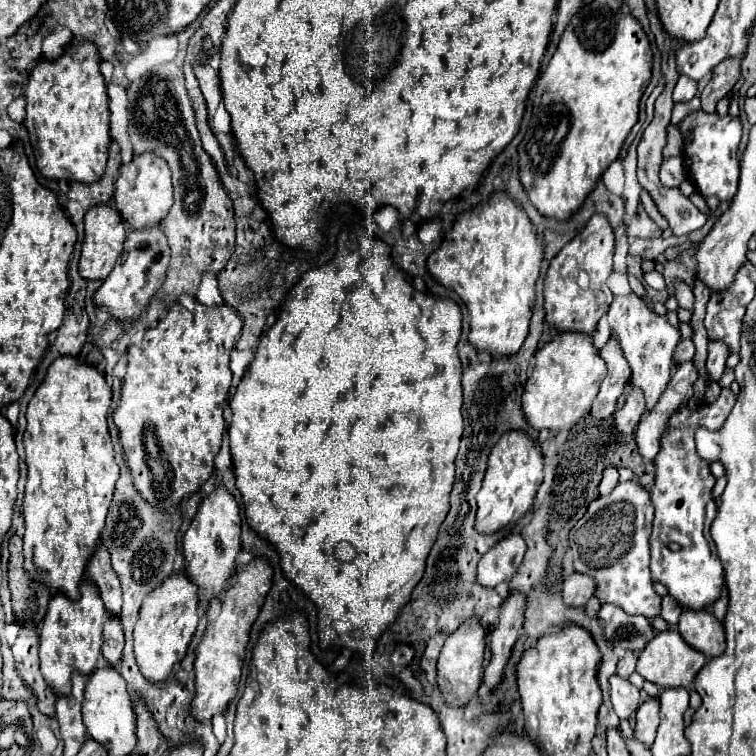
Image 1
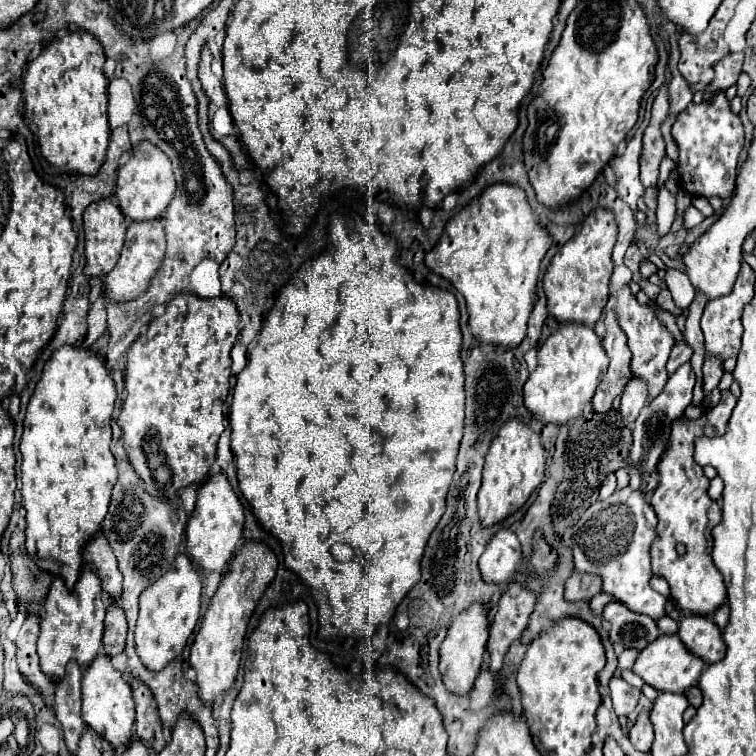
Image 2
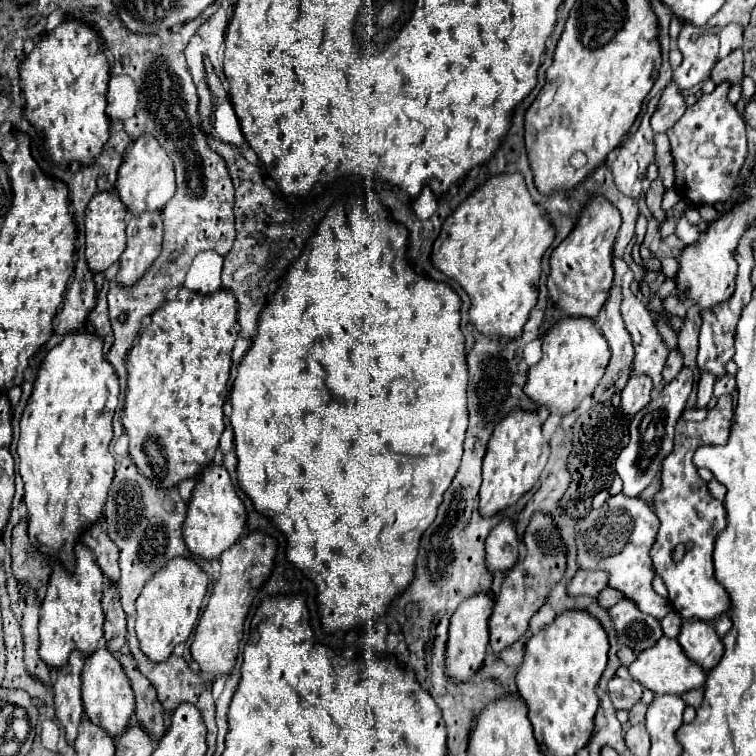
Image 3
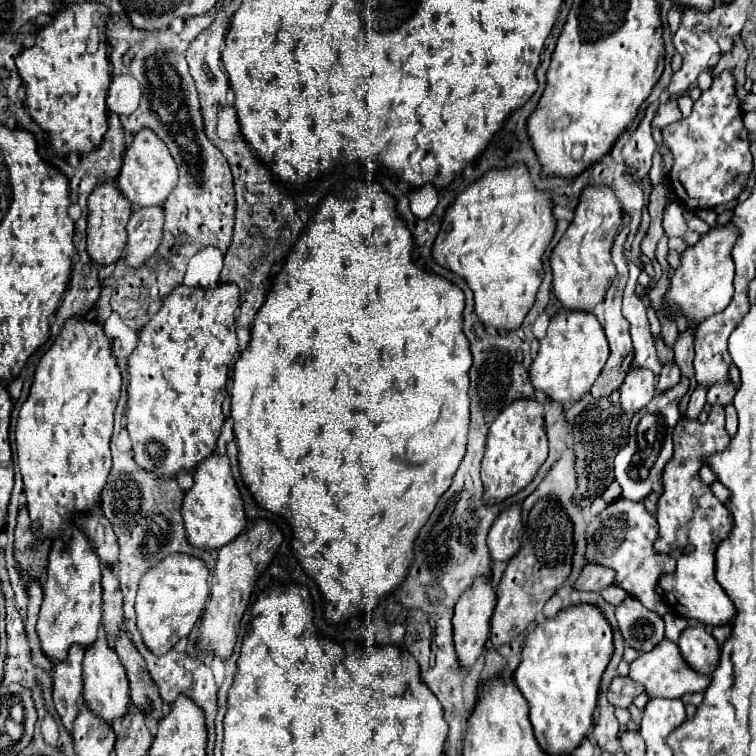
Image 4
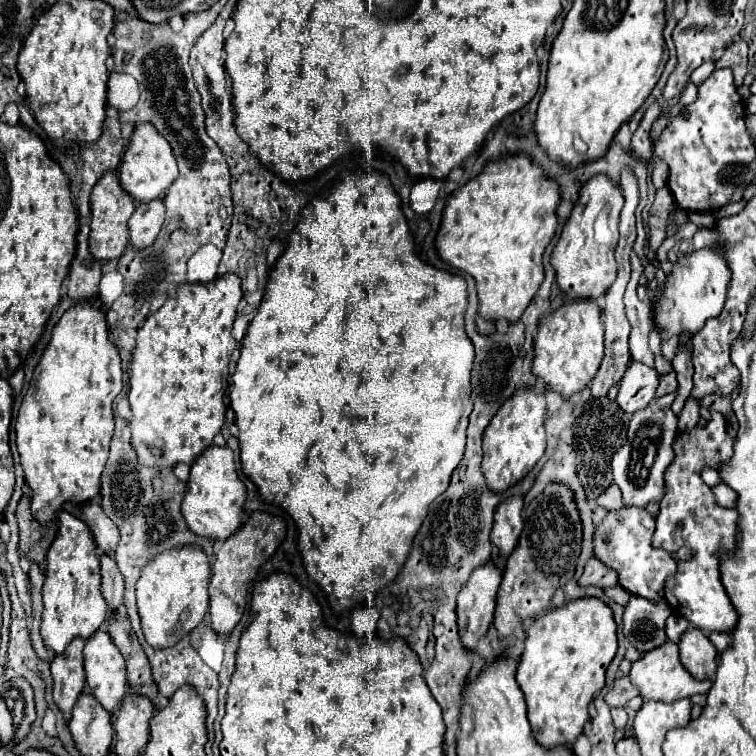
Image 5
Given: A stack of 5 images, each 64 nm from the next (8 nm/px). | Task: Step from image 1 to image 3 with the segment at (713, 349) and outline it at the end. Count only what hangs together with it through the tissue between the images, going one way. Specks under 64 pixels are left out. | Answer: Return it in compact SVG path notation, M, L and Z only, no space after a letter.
M702 376L698 382L698 396L696 396L696 406L694 408L706 408L708 400L712 398L712 388L714 388L714 376Z

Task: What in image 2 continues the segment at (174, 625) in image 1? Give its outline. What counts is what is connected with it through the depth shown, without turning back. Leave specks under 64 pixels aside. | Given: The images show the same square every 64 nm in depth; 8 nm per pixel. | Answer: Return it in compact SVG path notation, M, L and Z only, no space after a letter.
M180 554L174 560L174 564L152 586L148 586L142 592L140 614L134 634L136 634L136 652L150 670L162 670L186 646L200 618L200 594L202 594L202 576L192 566L186 554Z

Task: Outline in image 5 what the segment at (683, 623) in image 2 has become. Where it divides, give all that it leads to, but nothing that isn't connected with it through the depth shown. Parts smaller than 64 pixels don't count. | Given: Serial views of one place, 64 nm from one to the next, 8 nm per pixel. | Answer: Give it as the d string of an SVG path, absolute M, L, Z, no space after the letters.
M686 630L678 642L680 662L696 680L710 680L716 672L716 652L704 632Z

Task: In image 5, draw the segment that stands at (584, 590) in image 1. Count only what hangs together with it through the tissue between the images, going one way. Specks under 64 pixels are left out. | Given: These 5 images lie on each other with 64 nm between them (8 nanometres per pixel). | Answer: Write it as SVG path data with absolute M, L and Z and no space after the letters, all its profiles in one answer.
M592 556L584 568L584 574L580 576L578 584L582 586L600 586L600 588L612 588L618 584L618 576L612 568L602 564L596 556Z

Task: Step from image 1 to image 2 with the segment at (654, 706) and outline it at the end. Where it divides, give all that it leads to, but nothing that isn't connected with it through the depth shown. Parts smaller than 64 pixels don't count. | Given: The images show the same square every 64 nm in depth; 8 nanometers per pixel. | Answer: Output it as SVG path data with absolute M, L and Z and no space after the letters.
M642 710L638 714L634 726L628 732L630 742L640 752L650 752L650 746L652 746L652 740L654 740L654 732L652 732L652 724L650 724L648 716L650 716L650 710Z

